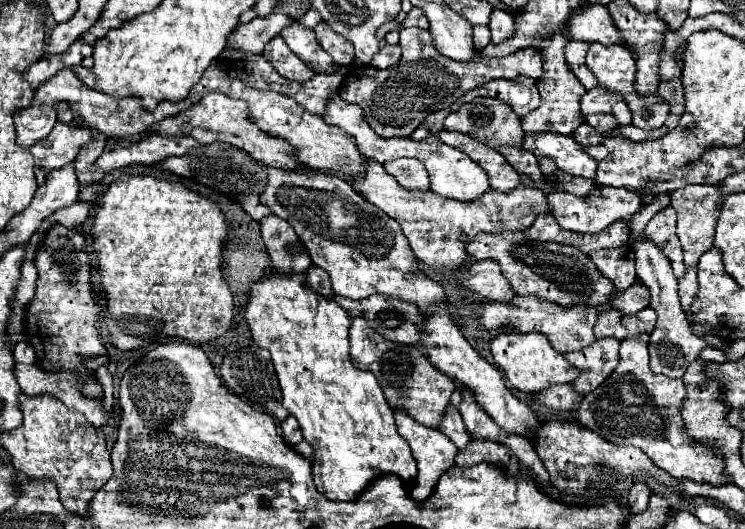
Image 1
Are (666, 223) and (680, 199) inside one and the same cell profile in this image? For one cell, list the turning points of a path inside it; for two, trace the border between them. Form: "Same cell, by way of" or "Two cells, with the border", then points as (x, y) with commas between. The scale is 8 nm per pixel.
Two cells, with the border (670, 206), (677, 213), (676, 233), (680, 238), (684, 263), (686, 264), (686, 274), (681, 279), (677, 279)

